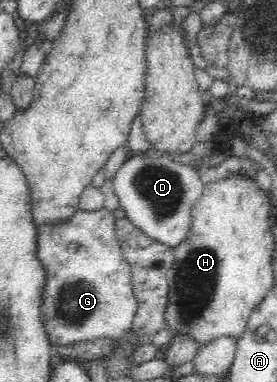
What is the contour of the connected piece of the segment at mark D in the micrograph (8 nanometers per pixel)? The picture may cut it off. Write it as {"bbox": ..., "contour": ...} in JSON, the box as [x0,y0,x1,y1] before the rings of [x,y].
{"bbox":[111,153,203,248],"contour":[[[151,153],[124,161],[111,182],[119,198],[119,208],[126,212],[127,219],[146,236],[174,248],[188,236],[192,205],[203,193],[200,177],[193,165]]]}

